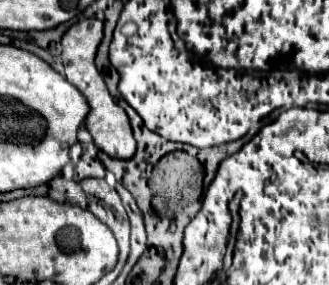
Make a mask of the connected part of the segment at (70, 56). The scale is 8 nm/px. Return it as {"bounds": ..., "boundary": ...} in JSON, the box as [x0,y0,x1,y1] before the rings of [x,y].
{"bounds":[62,20,136,160],"boundary":[[[80,20],[74,26],[68,28],[68,32],[62,36],[62,62],[66,68],[66,78],[70,84],[74,84],[86,98],[90,104],[90,114],[86,118],[86,128],[94,138],[94,144],[106,152],[112,158],[120,158],[120,160],[130,160],[136,152],[136,140],[132,136],[132,128],[130,128],[130,120],[128,114],[112,100],[102,74],[98,72],[94,58],[96,58],[96,50],[98,44],[102,42],[102,22],[100,20]]]}

